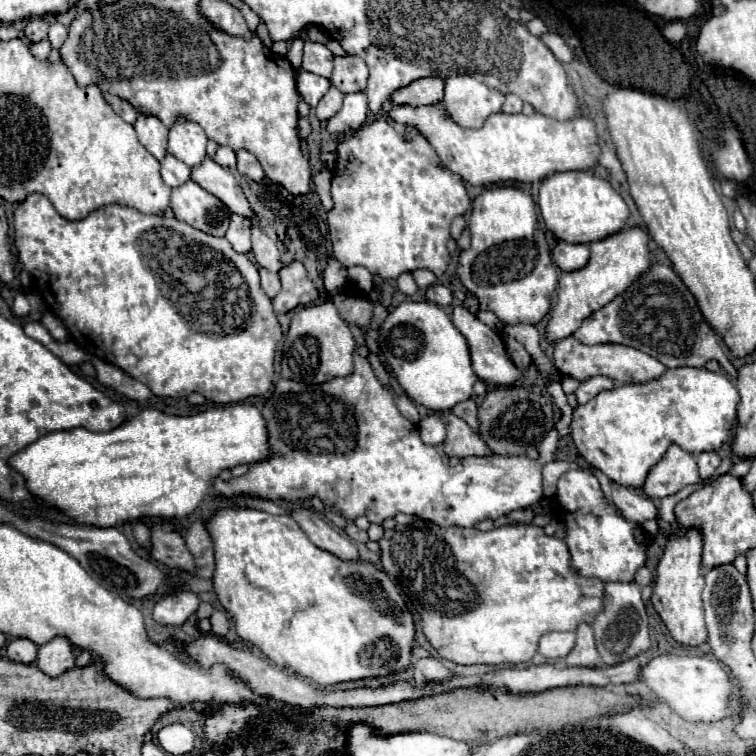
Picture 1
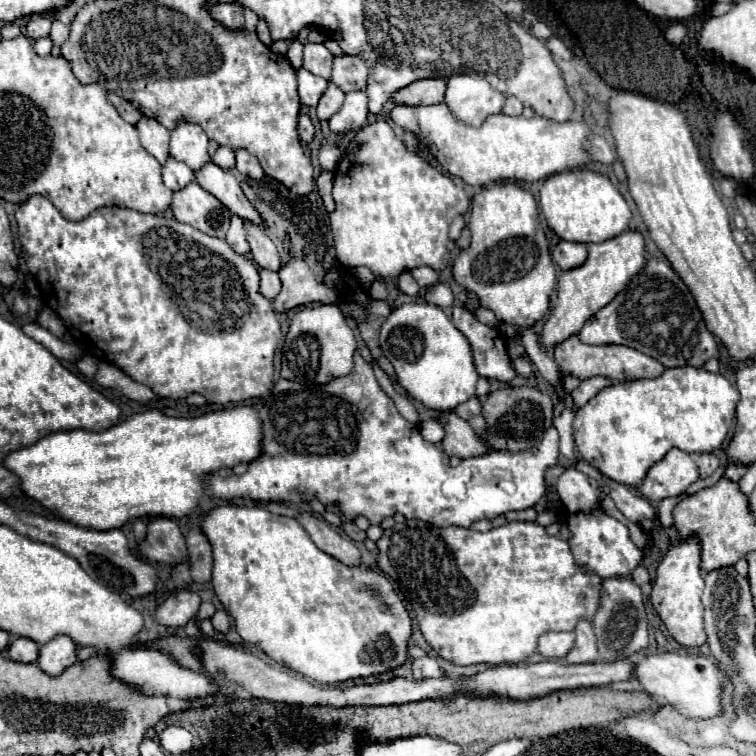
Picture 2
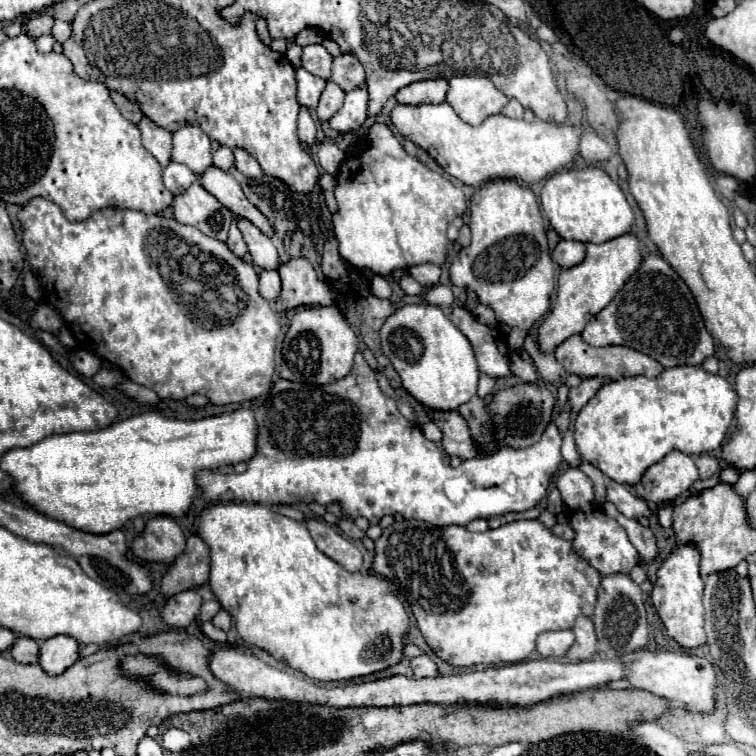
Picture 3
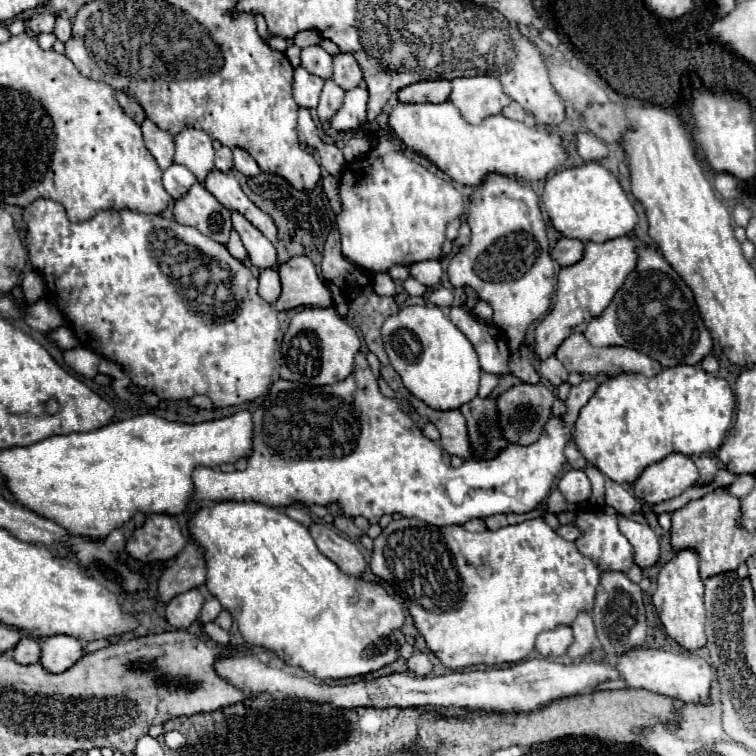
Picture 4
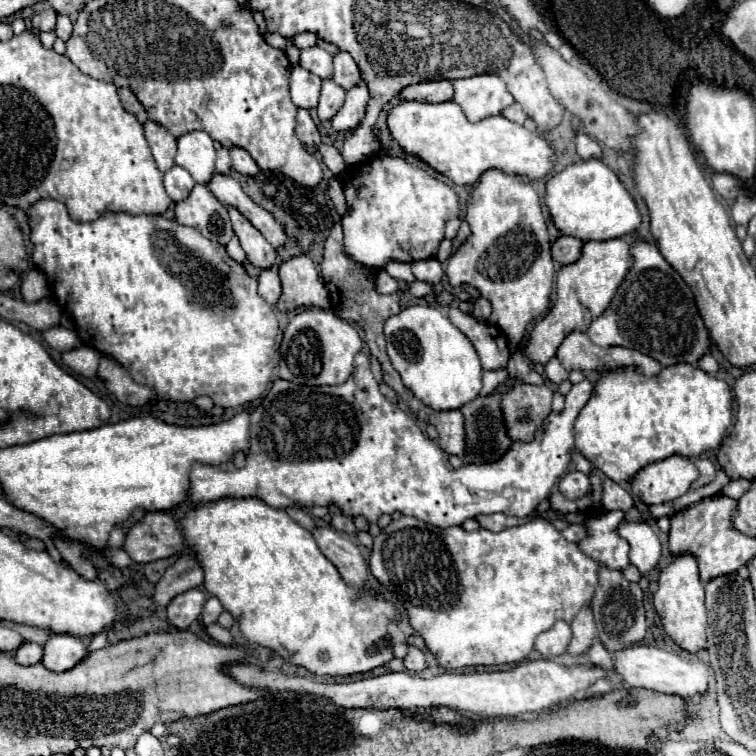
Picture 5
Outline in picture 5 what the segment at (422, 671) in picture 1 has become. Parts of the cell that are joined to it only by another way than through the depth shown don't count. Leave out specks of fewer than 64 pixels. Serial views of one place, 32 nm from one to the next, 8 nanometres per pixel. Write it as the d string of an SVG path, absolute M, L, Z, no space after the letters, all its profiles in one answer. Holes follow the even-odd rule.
M410 646L410 652L408 652L404 664L406 664L406 668L408 668L410 672L414 672L414 674L420 674L420 672L424 672L424 670L428 668L424 654L422 654L418 648L414 648L414 646Z

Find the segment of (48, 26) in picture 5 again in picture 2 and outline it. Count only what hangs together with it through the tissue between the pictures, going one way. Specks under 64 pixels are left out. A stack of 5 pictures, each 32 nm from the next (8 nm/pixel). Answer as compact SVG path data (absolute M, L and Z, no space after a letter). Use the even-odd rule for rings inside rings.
M36 14L36 16L30 16L24 34L26 34L30 40L38 40L38 38L48 36L50 26L52 26L52 22L50 22L50 18L48 18L46 14Z

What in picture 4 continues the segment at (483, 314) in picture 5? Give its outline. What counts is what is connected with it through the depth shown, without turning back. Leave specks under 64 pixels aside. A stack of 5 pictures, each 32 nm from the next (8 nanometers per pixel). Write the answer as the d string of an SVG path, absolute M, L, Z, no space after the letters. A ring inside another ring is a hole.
M478 302L476 304L476 308L474 308L474 314L476 314L476 318L480 320L480 322L488 322L488 324L492 324L492 306L488 304L488 302Z

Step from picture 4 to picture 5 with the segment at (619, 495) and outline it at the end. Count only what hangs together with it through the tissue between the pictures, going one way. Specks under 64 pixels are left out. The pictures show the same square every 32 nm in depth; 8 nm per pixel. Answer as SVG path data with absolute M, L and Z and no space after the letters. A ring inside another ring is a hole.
M604 478L604 494L602 494L602 506L606 510L622 510L628 512L634 506L632 494L622 488L620 484L612 482L610 478Z

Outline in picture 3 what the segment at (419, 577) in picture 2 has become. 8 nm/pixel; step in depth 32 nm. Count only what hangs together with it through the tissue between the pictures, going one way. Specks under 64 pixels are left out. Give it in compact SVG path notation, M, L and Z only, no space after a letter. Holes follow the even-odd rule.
M402 520L394 522L390 528L382 532L382 536L376 540L376 558L374 558L374 572L382 574L390 584L392 590L396 590L398 596L402 596L402 602L410 606L412 614L416 616L418 628L428 642L428 646L436 652L438 658L446 660L452 666L472 666L472 664L488 664L488 666L500 666L500 664L516 664L524 662L534 650L536 650L536 638L542 632L548 630L570 630L576 622L576 618L592 616L596 598L598 598L598 586L600 586L600 574L584 560L576 556L572 550L572 544L554 536L544 524L538 520L522 520L522 522L508 522L500 528L488 530L488 532L470 532L462 526L446 526L438 528L432 524L426 524L422 520Z

